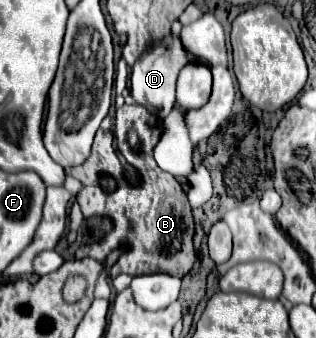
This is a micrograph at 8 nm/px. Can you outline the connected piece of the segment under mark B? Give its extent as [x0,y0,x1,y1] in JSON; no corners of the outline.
[66,104,196,278]

